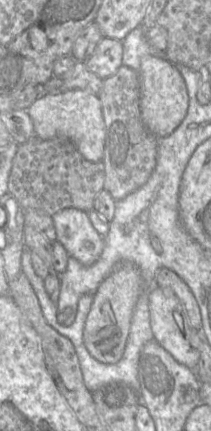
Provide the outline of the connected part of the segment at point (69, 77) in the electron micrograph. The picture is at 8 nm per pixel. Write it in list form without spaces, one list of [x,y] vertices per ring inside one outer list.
[[[77,61],[65,76],[52,77],[44,86],[47,93],[82,90],[98,95],[102,83],[103,80],[87,69],[85,61]]]

